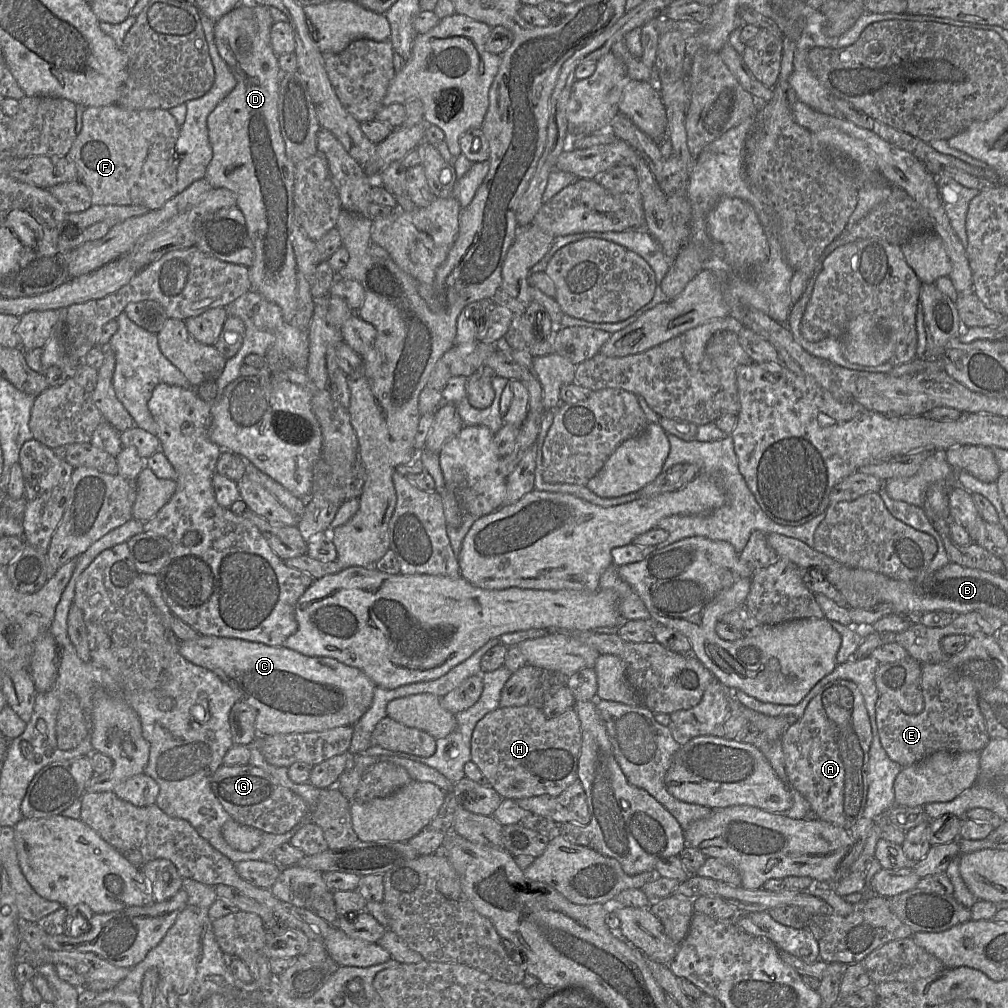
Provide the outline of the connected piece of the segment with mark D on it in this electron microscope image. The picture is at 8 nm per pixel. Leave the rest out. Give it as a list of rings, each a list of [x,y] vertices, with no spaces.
[[[240,3],[239,6],[232,9],[230,12],[222,16],[214,24],[214,36],[215,43],[221,58],[229,66],[230,70],[236,78],[236,85],[234,89],[218,103],[214,110],[209,114],[207,118],[207,128],[209,142],[213,150],[213,157],[206,169],[205,179],[213,188],[224,188],[233,192],[237,197],[237,206],[242,211],[246,220],[246,227],[248,234],[254,248],[254,260],[250,269],[250,281],[251,290],[259,293],[266,300],[277,304],[282,311],[283,319],[292,323],[294,321],[294,315],[296,312],[297,300],[297,265],[292,243],[292,231],[293,231],[293,216],[294,216],[294,163],[288,158],[285,150],[285,143],[280,131],[280,124],[278,119],[278,90],[281,70],[279,68],[277,55],[273,52],[270,44],[270,31],[273,20],[267,7],[262,5],[254,5],[253,14],[248,6],[244,6]]]

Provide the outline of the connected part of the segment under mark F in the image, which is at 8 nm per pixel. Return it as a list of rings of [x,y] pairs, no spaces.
[[[113,104],[100,107],[87,107],[82,113],[82,129],[77,134],[68,154],[66,155],[75,165],[79,181],[89,188],[93,205],[141,205],[149,210],[161,208],[177,193],[177,169],[179,155],[176,152],[176,142],[179,137],[180,126],[175,117],[166,109],[130,110]]]

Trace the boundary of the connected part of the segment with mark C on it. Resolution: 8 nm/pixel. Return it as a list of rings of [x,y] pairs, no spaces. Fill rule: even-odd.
[[[202,636],[179,641],[178,652],[191,663],[214,672],[256,711],[259,735],[321,732],[338,726],[353,726],[369,708],[375,684],[359,669],[330,657],[309,657],[284,646],[268,646],[235,638]]]

